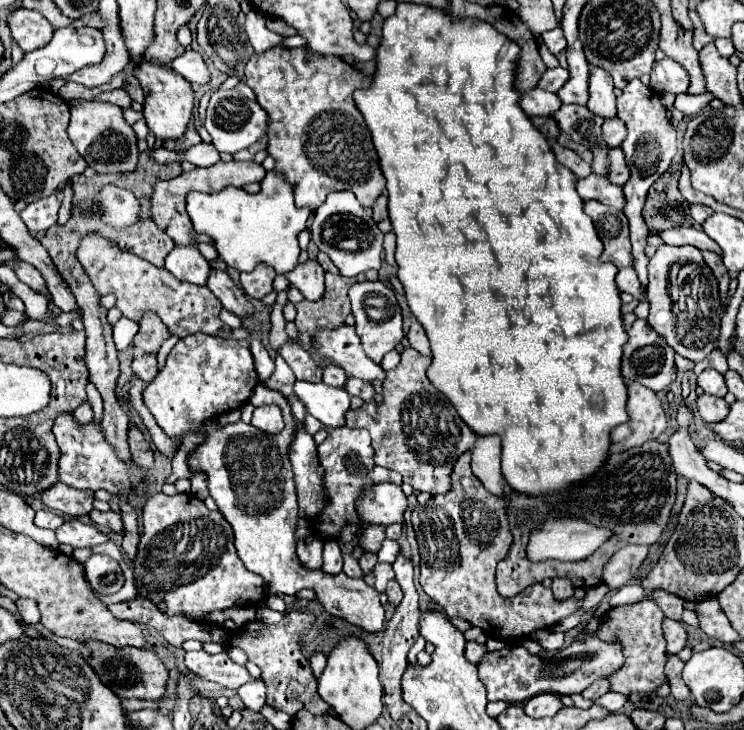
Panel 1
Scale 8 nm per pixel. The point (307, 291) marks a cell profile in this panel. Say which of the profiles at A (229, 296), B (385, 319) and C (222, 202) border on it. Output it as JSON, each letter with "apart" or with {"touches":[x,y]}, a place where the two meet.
{"A":"apart","B":"apart","C":{"touches":[291,270]}}

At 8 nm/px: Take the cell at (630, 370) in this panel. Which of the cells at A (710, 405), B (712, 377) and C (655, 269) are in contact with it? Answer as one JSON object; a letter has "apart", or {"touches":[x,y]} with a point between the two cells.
{"A":"apart","B":"apart","C":{"touches":[661,335]}}

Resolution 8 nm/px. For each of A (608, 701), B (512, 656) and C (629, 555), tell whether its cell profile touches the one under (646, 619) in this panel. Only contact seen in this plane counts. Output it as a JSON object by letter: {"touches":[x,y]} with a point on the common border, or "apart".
{"A":{"touches":[621,693]},"B":{"touches":[610,639]},"C":"apart"}

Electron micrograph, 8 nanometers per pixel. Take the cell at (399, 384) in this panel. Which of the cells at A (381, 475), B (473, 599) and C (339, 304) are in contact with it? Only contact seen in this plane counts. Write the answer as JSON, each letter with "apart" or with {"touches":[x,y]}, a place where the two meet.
{"A":{"touches":[391,469]},"B":{"touches":[450,474]},"C":"apart"}

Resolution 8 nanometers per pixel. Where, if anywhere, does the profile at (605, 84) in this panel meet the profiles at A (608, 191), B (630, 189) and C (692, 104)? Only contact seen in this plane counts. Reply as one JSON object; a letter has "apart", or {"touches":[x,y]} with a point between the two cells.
{"A":"apart","B":{"touches":[616,107]},"C":"apart"}

